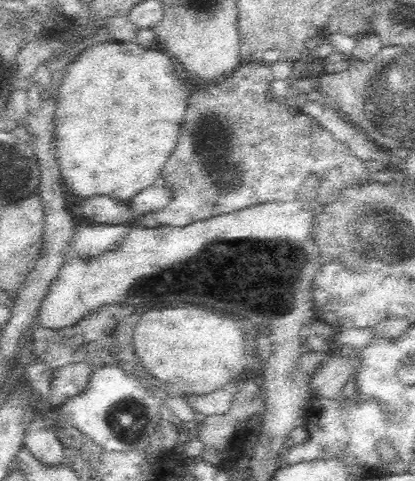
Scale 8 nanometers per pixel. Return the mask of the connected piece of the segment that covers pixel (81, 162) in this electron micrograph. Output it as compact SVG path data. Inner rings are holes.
M102 41L94 43L86 47L80 54L65 68L65 74L59 84L58 104L56 106L56 158L60 162L61 179L66 181L68 189L72 190L75 195L82 198L90 198L93 196L104 195L110 198L118 198L118 200L132 200L144 188L152 186L154 180L160 177L162 166L168 160L168 156L172 154L178 134L180 134L180 124L184 120L186 114L186 104L188 104L188 90L184 86L184 82L176 76L176 66L174 60L166 53L160 50L148 50L133 42L119 43L114 41Z

